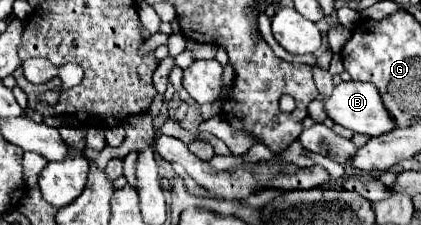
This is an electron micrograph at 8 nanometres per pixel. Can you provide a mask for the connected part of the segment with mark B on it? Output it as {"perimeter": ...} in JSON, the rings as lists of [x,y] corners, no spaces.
{"perimeter":[[[341,82],[339,86],[335,86],[335,90],[329,98],[323,98],[323,102],[325,102],[329,118],[335,124],[351,128],[353,132],[367,134],[367,136],[379,136],[379,134],[391,132],[395,128],[395,122],[391,120],[391,114],[387,112],[383,100],[381,100],[381,94],[369,82]]]}

